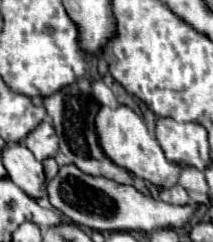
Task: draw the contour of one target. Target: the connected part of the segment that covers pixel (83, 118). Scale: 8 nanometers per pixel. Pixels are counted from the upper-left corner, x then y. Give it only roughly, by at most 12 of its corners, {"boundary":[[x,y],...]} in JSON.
{"boundary":[[89,79],[43,99],[59,151],[89,175],[149,193],[99,145]]}

